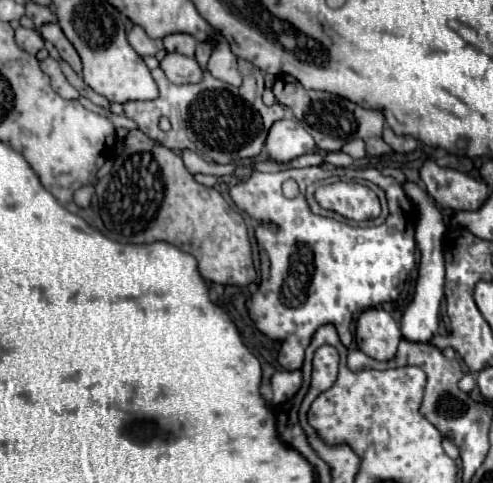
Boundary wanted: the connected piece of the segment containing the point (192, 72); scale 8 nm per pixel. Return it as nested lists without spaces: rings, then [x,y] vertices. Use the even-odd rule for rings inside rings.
[[[167,53],[167,57],[161,61],[161,69],[165,71],[167,79],[177,85],[199,83],[205,75],[193,57],[185,57],[181,53]]]

